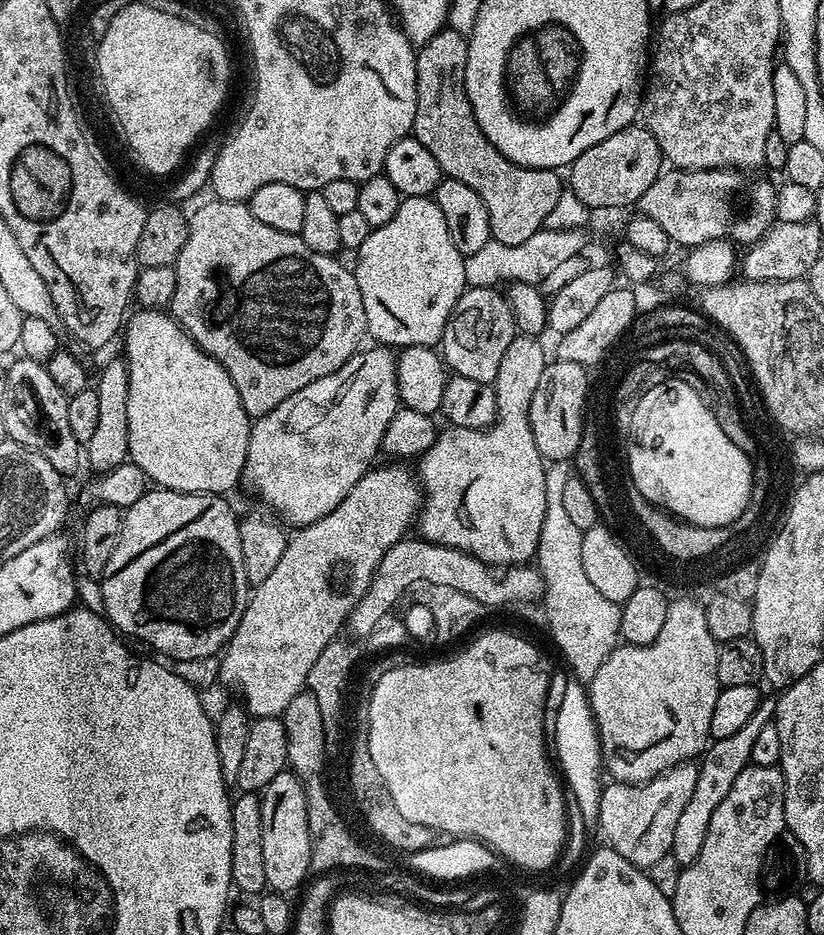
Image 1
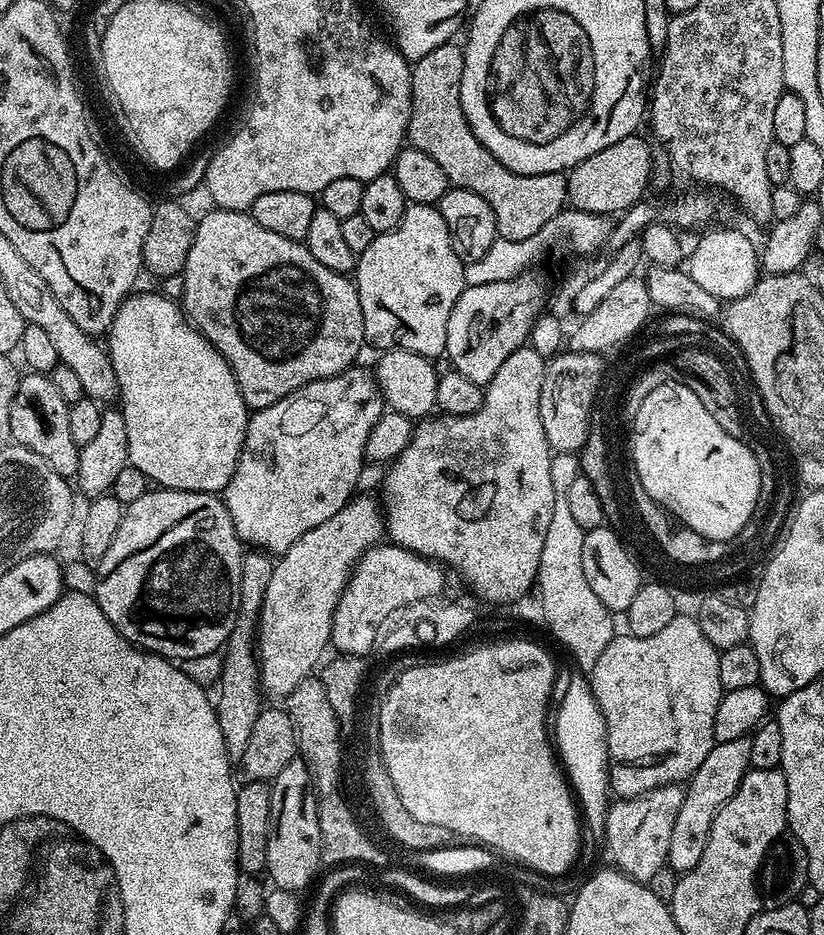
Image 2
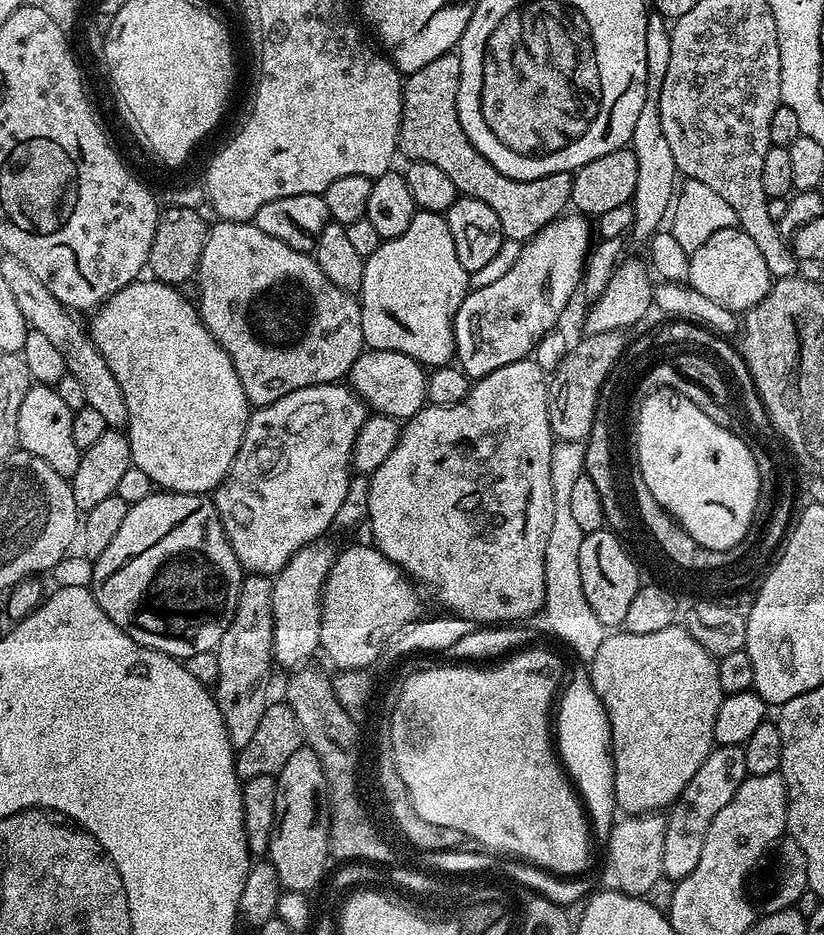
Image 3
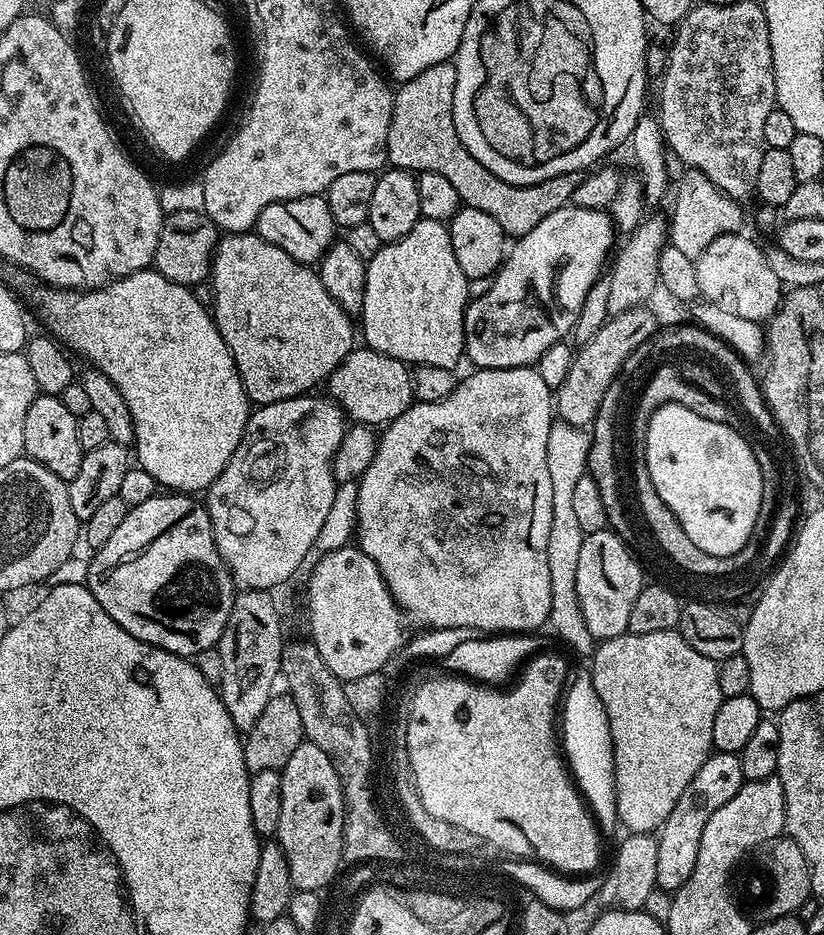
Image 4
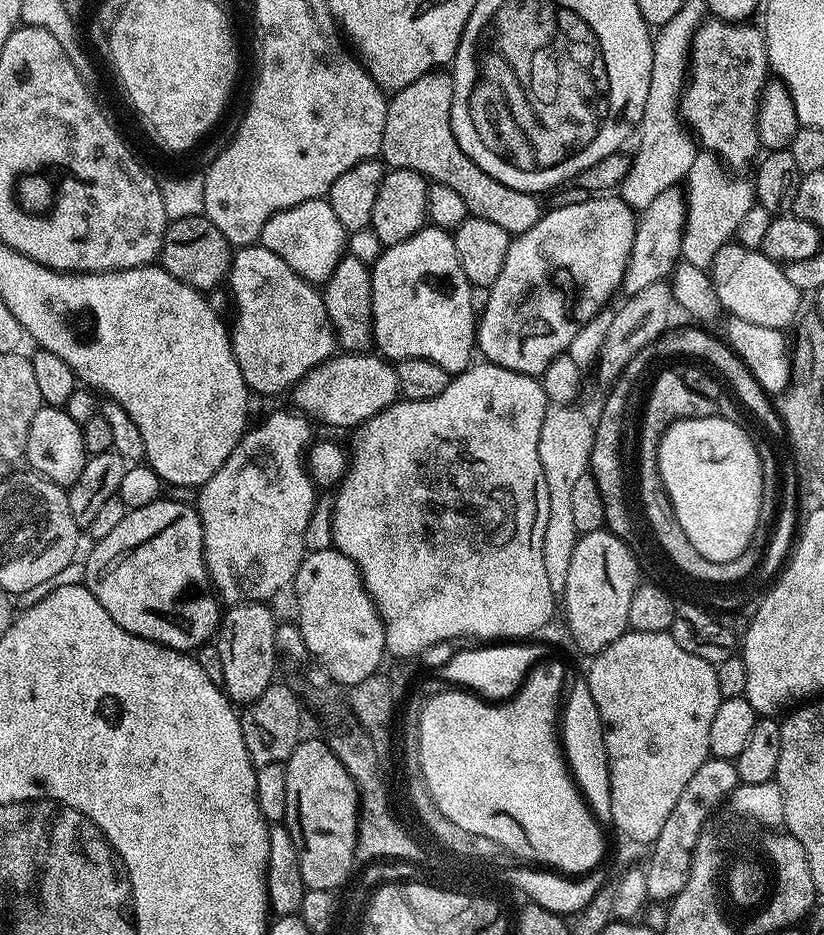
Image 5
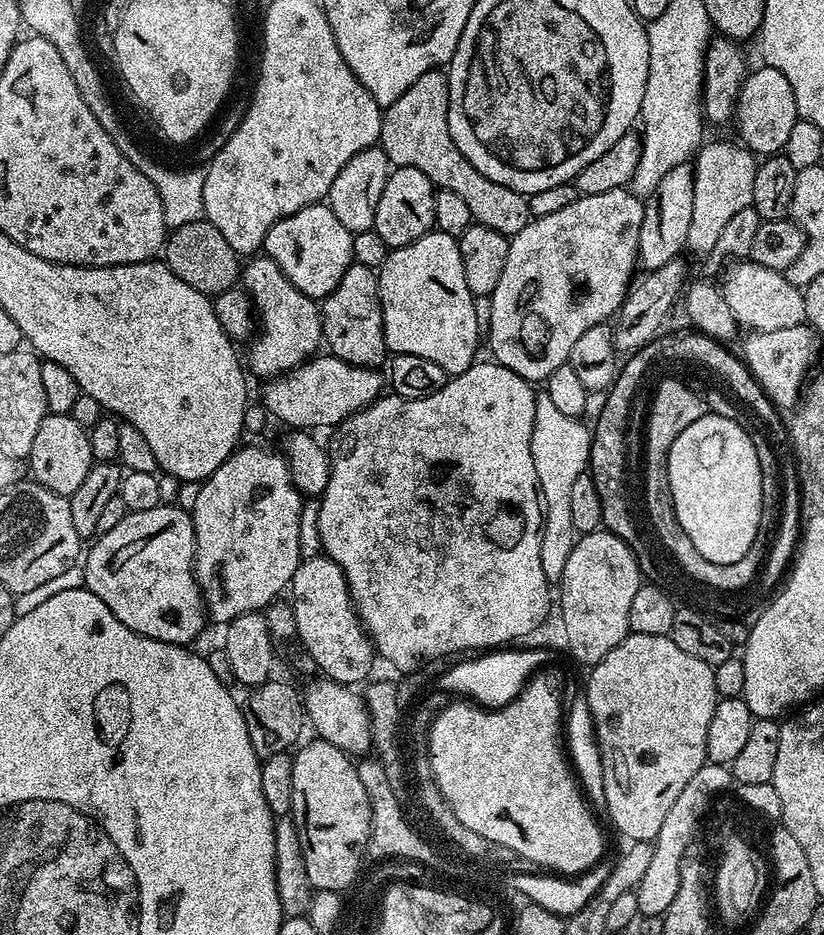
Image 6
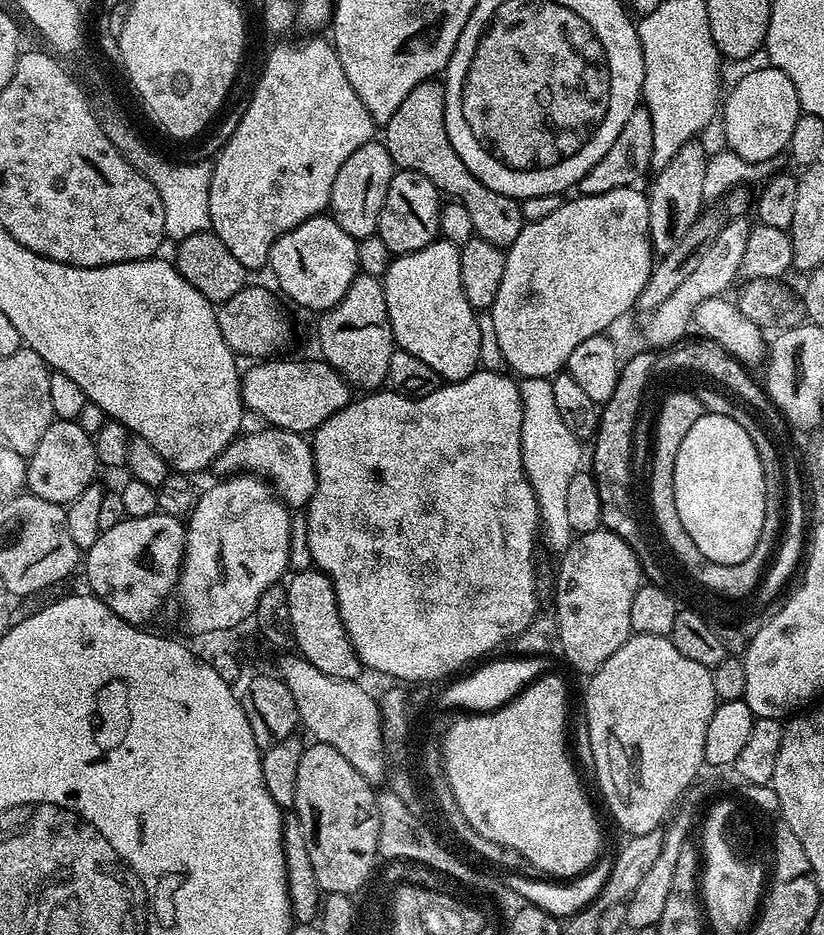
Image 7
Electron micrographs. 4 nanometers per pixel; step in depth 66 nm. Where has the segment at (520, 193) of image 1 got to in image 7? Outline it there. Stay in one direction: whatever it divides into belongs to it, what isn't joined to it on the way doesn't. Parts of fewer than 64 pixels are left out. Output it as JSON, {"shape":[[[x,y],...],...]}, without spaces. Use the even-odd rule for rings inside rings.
{"shape":[[[439,79],[424,80],[418,86],[414,86],[414,90],[406,94],[402,106],[394,110],[394,118],[390,118],[390,122],[383,125],[382,132],[382,142],[393,165],[400,170],[419,172],[422,178],[430,178],[430,182],[434,182],[434,186],[445,197],[462,201],[466,210],[470,210],[470,214],[476,218],[479,239],[499,245],[500,231],[508,234],[509,241],[518,238],[526,223],[520,209],[521,201],[506,194],[472,196],[478,192],[480,183],[478,178],[474,178],[474,174],[470,174],[470,170],[466,170],[466,162],[458,158],[454,146],[450,146],[450,134],[446,134],[444,117],[444,85]]]}

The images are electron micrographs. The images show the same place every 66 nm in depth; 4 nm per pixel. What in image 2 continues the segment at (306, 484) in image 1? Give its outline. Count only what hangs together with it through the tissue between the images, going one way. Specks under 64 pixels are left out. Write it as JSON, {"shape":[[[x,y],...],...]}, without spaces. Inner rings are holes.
{"shape":[[[353,366],[330,378],[322,378],[286,394],[278,402],[257,408],[249,415],[244,445],[234,474],[224,488],[222,499],[238,538],[256,550],[282,554],[314,526],[322,526],[326,518],[334,518],[357,491],[358,474],[366,463],[364,451],[370,430],[386,411],[376,377],[361,366]]]}

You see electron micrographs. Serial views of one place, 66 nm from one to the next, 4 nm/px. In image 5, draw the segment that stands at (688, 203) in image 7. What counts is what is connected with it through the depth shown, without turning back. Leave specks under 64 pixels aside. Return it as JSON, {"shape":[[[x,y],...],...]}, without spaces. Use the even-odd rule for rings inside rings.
{"shape":[[[679,187],[664,188],[662,194],[658,194],[658,198],[650,202],[650,206],[646,206],[646,210],[636,221],[632,252],[625,266],[622,288],[628,296],[663,281],[676,267],[681,259],[680,247],[686,218],[685,193]]]}

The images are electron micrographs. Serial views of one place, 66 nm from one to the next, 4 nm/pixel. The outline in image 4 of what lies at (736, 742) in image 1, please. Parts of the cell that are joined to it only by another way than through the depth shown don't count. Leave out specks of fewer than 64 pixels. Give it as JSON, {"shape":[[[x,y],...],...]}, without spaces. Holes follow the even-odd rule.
{"shape":[[[734,756],[708,757],[698,769],[698,774],[690,781],[690,786],[682,790],[682,798],[678,798],[674,810],[670,810],[666,822],[658,829],[656,845],[658,846],[658,870],[656,886],[669,897],[676,895],[690,878],[690,870],[694,870],[694,862],[698,858],[698,838],[702,834],[702,826],[706,826],[706,818],[723,806],[742,783],[742,770]]]}

